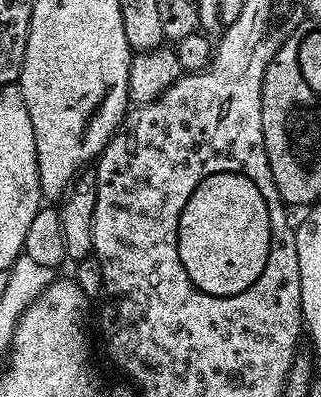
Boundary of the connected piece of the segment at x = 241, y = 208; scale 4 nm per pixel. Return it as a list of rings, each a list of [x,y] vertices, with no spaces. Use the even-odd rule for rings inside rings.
[[[228,176],[226,181],[231,190],[225,191],[224,194],[211,194],[207,202],[202,196],[190,198],[189,206],[181,222],[183,262],[189,268],[195,282],[213,294],[231,294],[247,286],[259,274],[259,270],[265,268],[265,252],[267,252],[267,237],[265,236],[267,214],[263,211],[261,192],[257,192],[257,188],[251,190],[247,180],[243,180],[241,176],[238,180],[237,176]]]

